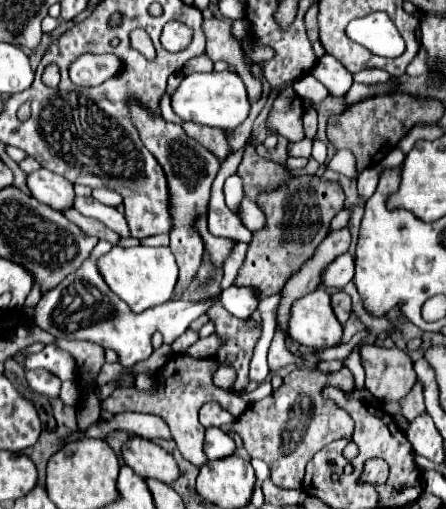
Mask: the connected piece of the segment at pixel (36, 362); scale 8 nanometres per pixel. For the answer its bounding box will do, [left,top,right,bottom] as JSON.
[24,344,76,380]

